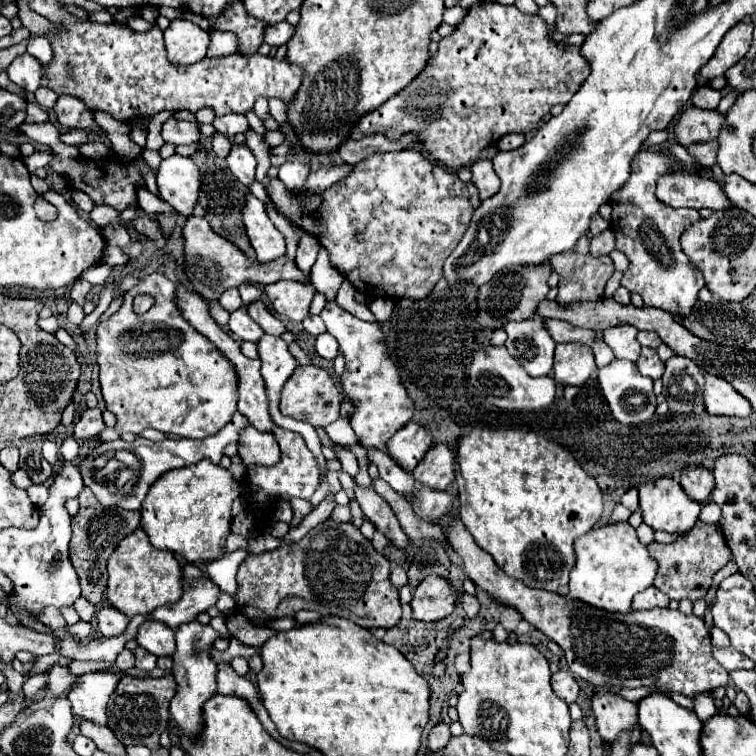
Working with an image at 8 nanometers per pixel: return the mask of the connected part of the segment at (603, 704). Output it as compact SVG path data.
M599 692L591 708L597 718L597 730L607 744L613 744L623 732L639 728L637 704L623 700L619 694Z

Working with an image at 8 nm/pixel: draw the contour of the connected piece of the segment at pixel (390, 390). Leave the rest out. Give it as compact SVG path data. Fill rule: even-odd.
M327 302L321 318L327 326L327 332L337 338L339 350L345 356L341 384L347 398L357 406L357 412L351 416L351 428L355 430L361 446L379 446L381 450L385 450L387 438L403 428L413 416L413 402L411 398L407 398L403 384L399 384L399 372L391 366L381 326L379 322L365 322L353 316L337 302Z

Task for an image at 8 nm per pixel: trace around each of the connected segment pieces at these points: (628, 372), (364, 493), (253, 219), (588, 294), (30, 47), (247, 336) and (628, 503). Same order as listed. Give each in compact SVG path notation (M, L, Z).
M613 360L609 366L599 370L599 386L603 396L609 402L609 408L613 412L613 418L621 424L643 424L647 422L657 406L657 398L653 394L653 380L647 376L641 376L635 362L627 360Z
M355 486L355 500L359 502L363 514L367 520L371 520L375 524L375 528L387 536L387 540L397 546L397 548L405 548L409 544L407 534L403 532L397 516L393 514L391 506L373 490L373 486L369 488L359 488Z
M253 194L247 196L247 204L243 208L243 222L259 262L271 262L285 254L283 234L273 226L263 202Z
M583 236L575 250L571 252L563 252L563 254L555 254L555 258L549 260L551 268L559 274L559 294L557 294L557 302L561 306L567 306L569 300L581 300L581 302L595 302L599 298L603 298L605 292L605 284L607 280L613 276L615 268L613 268L613 260L609 256L591 256L589 252L589 238Z
M31 36L27 44L27 52L35 56L43 66L47 66L53 60L53 48L45 36Z
M241 306L239 310L231 312L229 318L229 330L239 338L239 340L249 340L249 342L259 342L259 338L265 334L263 330L259 330L259 324L253 322L245 310L245 306Z
M629 488L623 496L621 496L621 504L625 508L629 508L631 512L639 510L639 500L637 500L637 488Z

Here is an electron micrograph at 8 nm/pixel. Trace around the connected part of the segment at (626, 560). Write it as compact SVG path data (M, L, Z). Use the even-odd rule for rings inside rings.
M615 522L593 528L575 540L575 554L577 564L571 570L569 596L611 612L625 614L631 610L631 598L653 584L659 568L647 546L639 542L637 532L629 522Z

